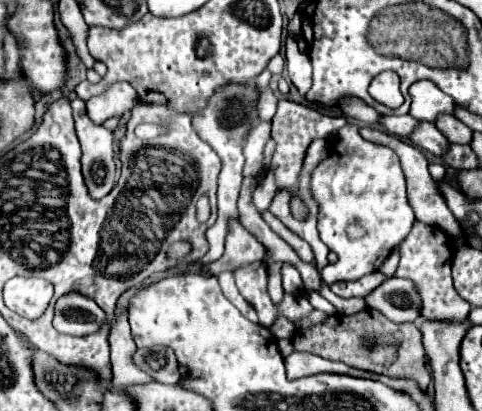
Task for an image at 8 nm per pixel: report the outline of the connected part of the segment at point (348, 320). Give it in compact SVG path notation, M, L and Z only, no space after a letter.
M365 309L351 317L333 315L325 323L311 329L303 329L293 335L295 349L305 349L323 359L341 361L355 369L365 369L391 377L409 377L415 379L423 389L427 389L431 375L427 371L427 353L421 343L421 331L415 323L393 323L377 309Z

